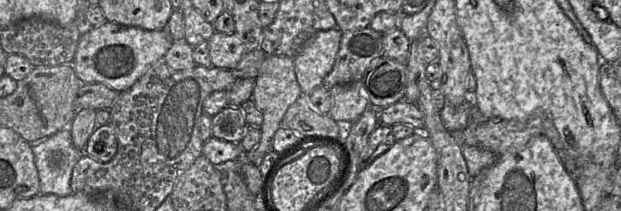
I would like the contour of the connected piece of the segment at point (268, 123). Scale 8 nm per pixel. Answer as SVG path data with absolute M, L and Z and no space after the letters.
M267 55L259 69L252 92L252 99L263 115L263 121L259 128L260 141L251 151L246 152L247 160L250 160L259 167L264 156L270 151L273 151L273 138L276 131L281 126L285 112L289 106L302 95L294 70L294 58L288 56Z

